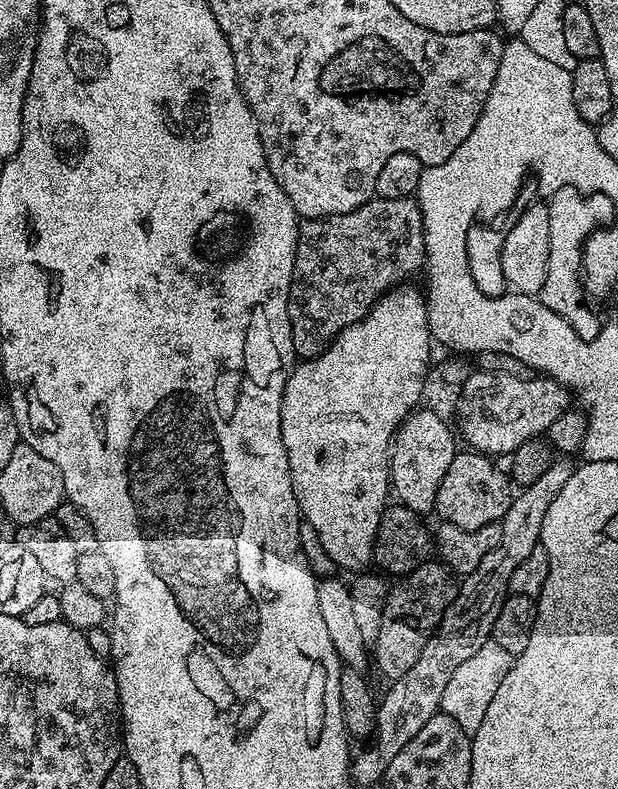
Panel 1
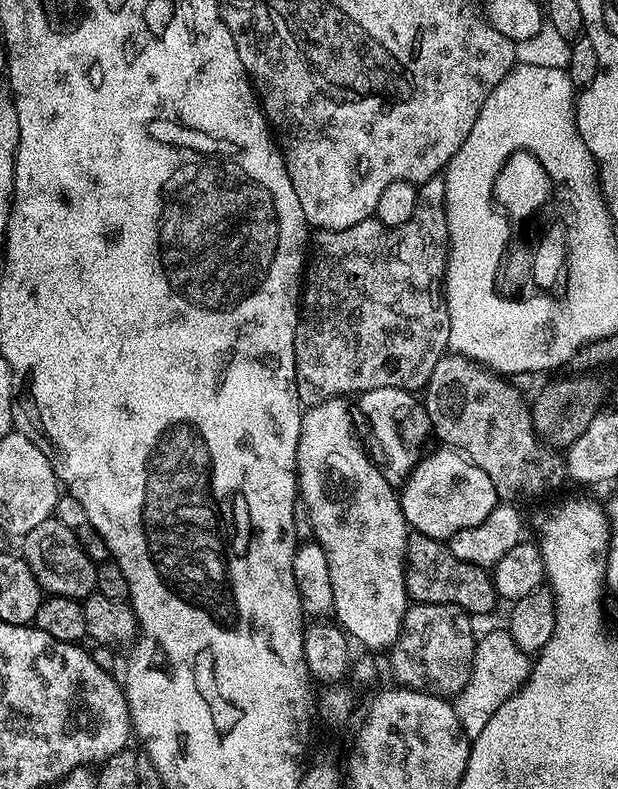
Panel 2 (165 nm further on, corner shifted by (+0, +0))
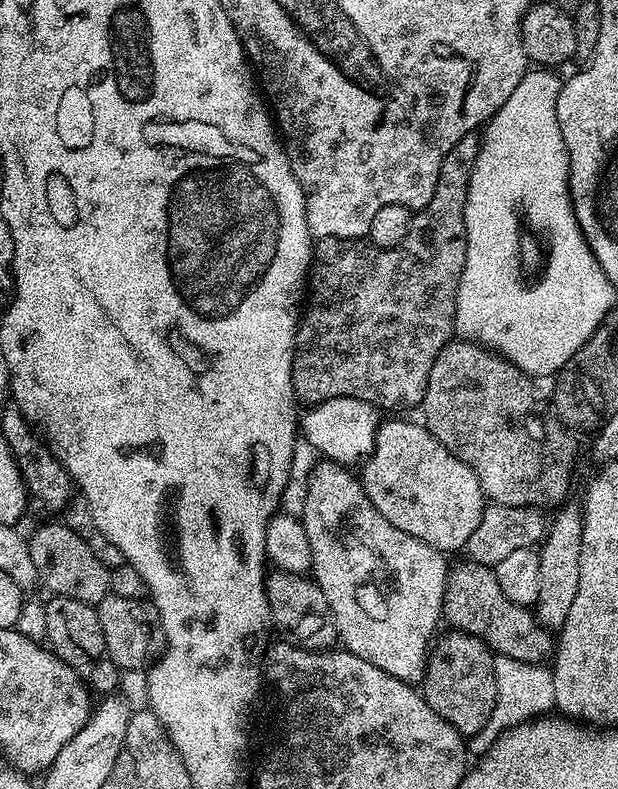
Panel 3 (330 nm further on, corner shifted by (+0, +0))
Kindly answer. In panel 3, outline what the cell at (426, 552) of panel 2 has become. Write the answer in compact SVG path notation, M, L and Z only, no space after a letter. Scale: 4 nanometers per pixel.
M462 560L449 569L442 618L451 629L477 636L495 655L541 663L554 648L551 633L535 618L533 611L523 604L511 602L503 593L495 569L473 560Z

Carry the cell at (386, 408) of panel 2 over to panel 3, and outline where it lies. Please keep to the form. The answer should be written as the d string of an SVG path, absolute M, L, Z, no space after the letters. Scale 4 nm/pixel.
M335 396L320 404L311 405L307 411L305 416L303 413L299 417L298 432L303 440L314 446L314 450L323 459L345 466L359 465L368 459L376 445L376 429L382 423L381 413L375 404L358 398Z

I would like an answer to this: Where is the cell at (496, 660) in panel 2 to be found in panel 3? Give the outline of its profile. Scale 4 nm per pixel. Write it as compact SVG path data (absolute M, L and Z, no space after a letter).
M497 655L494 662L494 682L496 683L494 710L490 710L486 726L482 726L482 730L478 730L478 734L474 734L467 741L468 754L472 758L486 755L504 732L518 727L519 724L527 724L529 720L543 717L554 708L554 678L547 663L518 661L516 658Z

